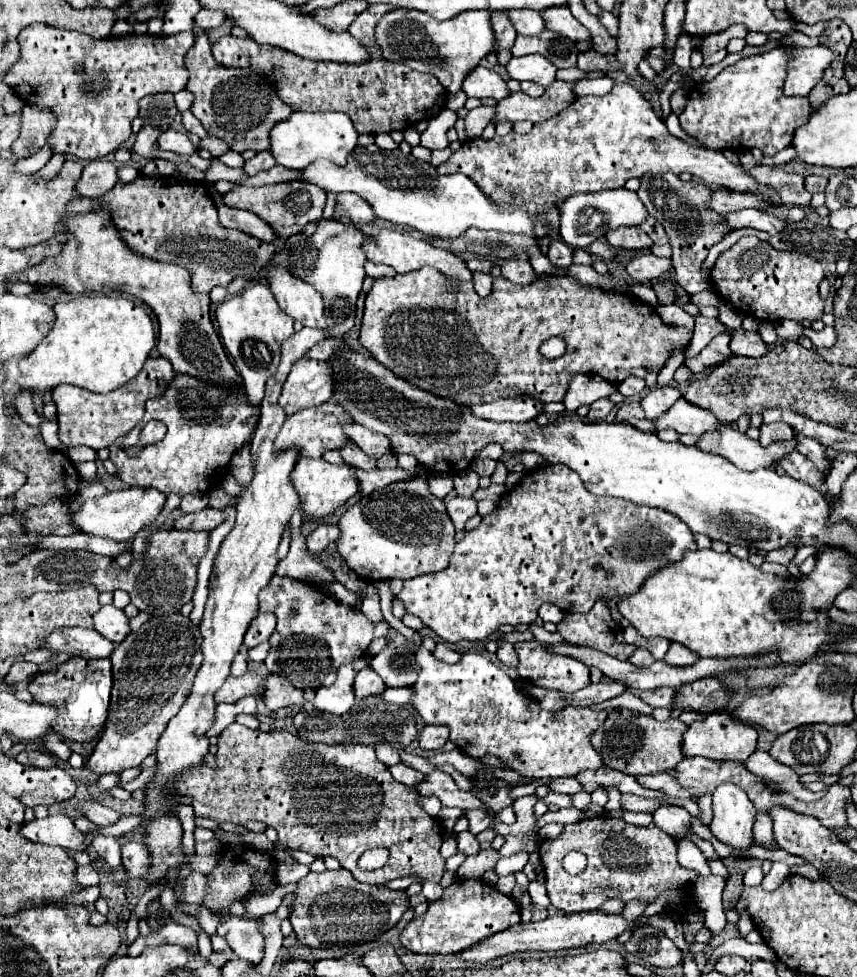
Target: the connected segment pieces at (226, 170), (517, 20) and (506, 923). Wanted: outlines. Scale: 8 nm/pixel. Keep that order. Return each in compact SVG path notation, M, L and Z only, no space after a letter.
M213 159L211 167L205 171L205 181L209 184L214 184L215 181L221 181L221 179L237 183L237 181L241 181L245 177L249 177L249 175L243 169L231 169L231 167L219 163L217 159Z
M519 9L519 11L509 11L507 15L511 15L511 23L519 35L539 35L545 29L545 23L539 11Z
M463 879L445 887L445 895L441 899L429 903L429 909L423 915L409 921L401 933L401 943L413 953L459 955L461 951L489 939L499 931L505 931L519 921L519 905L509 895L499 893L495 887L483 881Z

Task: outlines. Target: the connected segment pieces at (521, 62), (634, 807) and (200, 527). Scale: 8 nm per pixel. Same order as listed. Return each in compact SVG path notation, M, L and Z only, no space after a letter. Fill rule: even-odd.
M523 55L523 57L511 57L511 61L505 65L511 79L517 81L535 81L543 87L551 85L555 81L557 67L549 63L543 55Z
M623 795L621 797L621 805L629 811L657 811L661 807L659 799L645 799L645 797L637 797L637 795Z
M205 507L201 511L181 515L175 523L179 523L179 529L189 529L189 531L211 531L217 525L225 521L225 509L213 509Z

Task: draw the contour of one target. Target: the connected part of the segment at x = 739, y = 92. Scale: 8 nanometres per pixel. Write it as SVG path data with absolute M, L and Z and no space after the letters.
M775 47L725 67L711 81L695 83L689 91L687 107L679 115L681 129L711 149L745 153L757 147L763 155L773 157L789 147L795 129L809 121L811 109L807 97L783 95L787 59L785 47Z

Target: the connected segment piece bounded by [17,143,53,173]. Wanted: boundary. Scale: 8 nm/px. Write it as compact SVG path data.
M43 145L37 153L33 153L31 157L27 159L19 159L17 161L17 171L19 173L37 173L39 169L43 169L47 165L47 161L53 157L53 151L51 151L51 145Z

